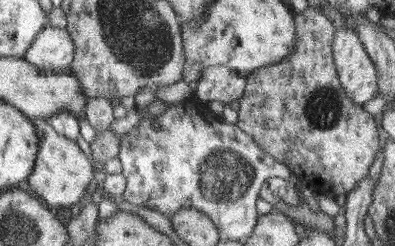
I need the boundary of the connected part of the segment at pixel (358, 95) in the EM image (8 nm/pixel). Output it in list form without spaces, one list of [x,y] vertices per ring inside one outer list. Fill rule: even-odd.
[[[345,25],[336,29],[334,57],[336,58],[336,67],[341,86],[345,89],[345,92],[353,103],[363,105],[379,95],[379,69],[377,69],[377,65],[375,65],[372,57],[369,57],[364,42],[361,41],[361,37],[355,29],[347,28]]]

